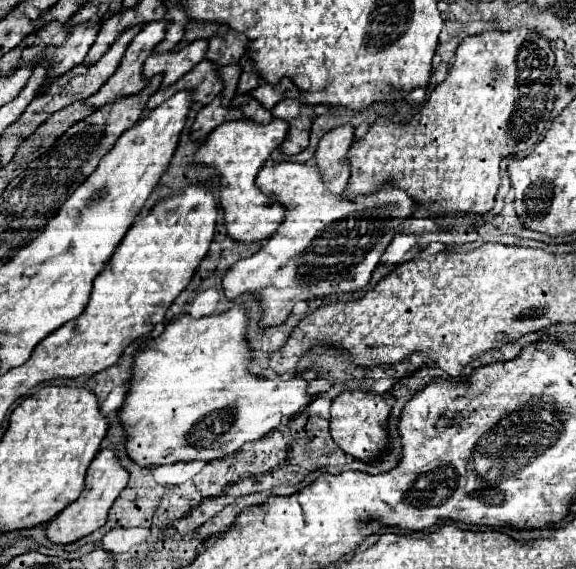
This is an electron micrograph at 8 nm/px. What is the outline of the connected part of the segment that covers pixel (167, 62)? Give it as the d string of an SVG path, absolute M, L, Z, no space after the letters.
M194 41L176 53L162 53L162 55L152 53L148 61L144 61L144 79L152 79L152 75L160 73L164 77L162 87L176 83L184 73L192 71L196 63L204 59L206 47L208 41Z

